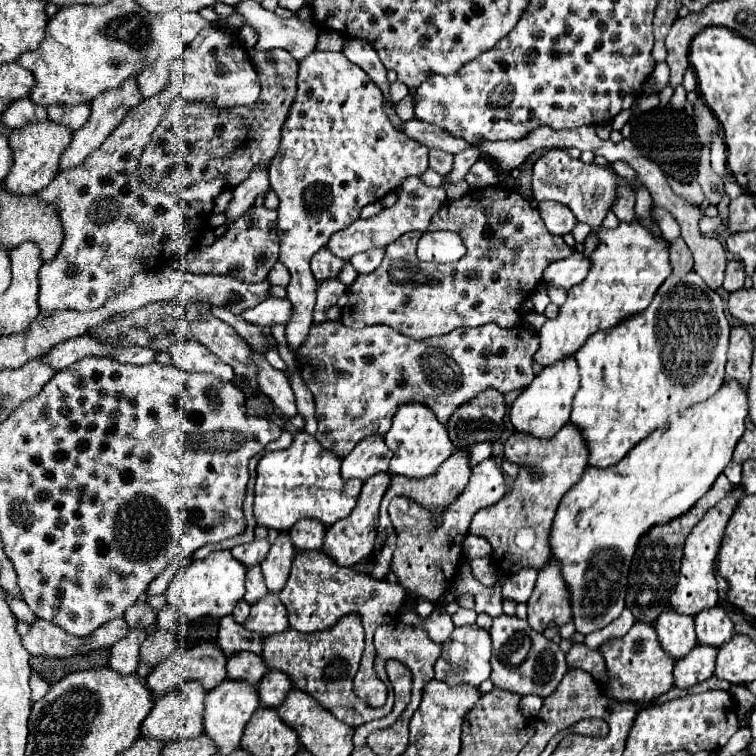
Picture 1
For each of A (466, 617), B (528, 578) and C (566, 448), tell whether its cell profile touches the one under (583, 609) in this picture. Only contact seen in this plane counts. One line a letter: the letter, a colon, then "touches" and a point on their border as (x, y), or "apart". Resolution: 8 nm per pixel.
A: apart
B: apart
C: touches (558, 507)

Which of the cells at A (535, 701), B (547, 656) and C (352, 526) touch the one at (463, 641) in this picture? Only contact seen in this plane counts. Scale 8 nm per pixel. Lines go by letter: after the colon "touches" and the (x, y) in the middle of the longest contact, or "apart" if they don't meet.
A: apart
B: touches (491, 653)
C: apart

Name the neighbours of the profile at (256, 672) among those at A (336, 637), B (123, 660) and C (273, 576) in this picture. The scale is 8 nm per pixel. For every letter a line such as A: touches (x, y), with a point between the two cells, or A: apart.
A: touches (264, 661)
B: apart
C: apart

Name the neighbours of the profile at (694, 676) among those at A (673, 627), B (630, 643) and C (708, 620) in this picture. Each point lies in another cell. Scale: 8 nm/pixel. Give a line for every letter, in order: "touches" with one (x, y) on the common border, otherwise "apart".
A: touches (687, 652)
B: touches (672, 673)
C: touches (706, 645)

